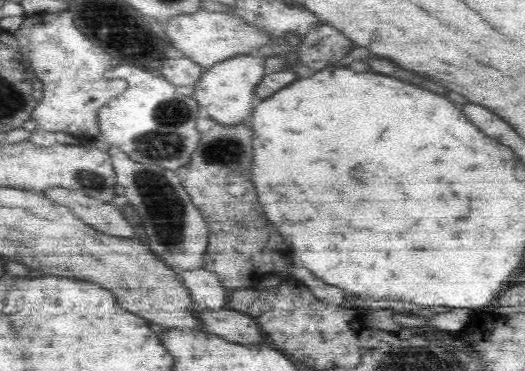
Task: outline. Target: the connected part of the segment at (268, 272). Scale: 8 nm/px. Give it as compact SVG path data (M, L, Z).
M208 115L206 118L197 118L196 127L202 133L202 137L198 139L198 147L194 153L190 153L190 161L175 172L182 179L182 185L188 191L192 204L198 207L199 212L202 211L201 215L208 226L208 244L200 255L201 267L213 271L224 289L262 288L267 285L265 278L270 277L274 282L292 282L290 269L298 259L294 257L292 249L278 239L274 227L266 219L256 195L256 185L252 181L254 155L248 153L254 153L254 147L250 125L242 123L242 119L236 125L226 125Z

